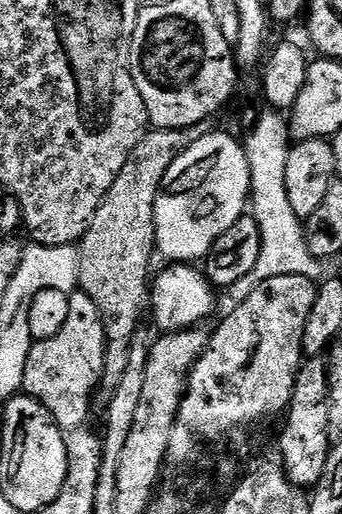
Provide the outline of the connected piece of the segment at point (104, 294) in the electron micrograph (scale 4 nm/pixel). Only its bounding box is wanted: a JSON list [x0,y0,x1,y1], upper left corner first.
[78,121,213,404]

